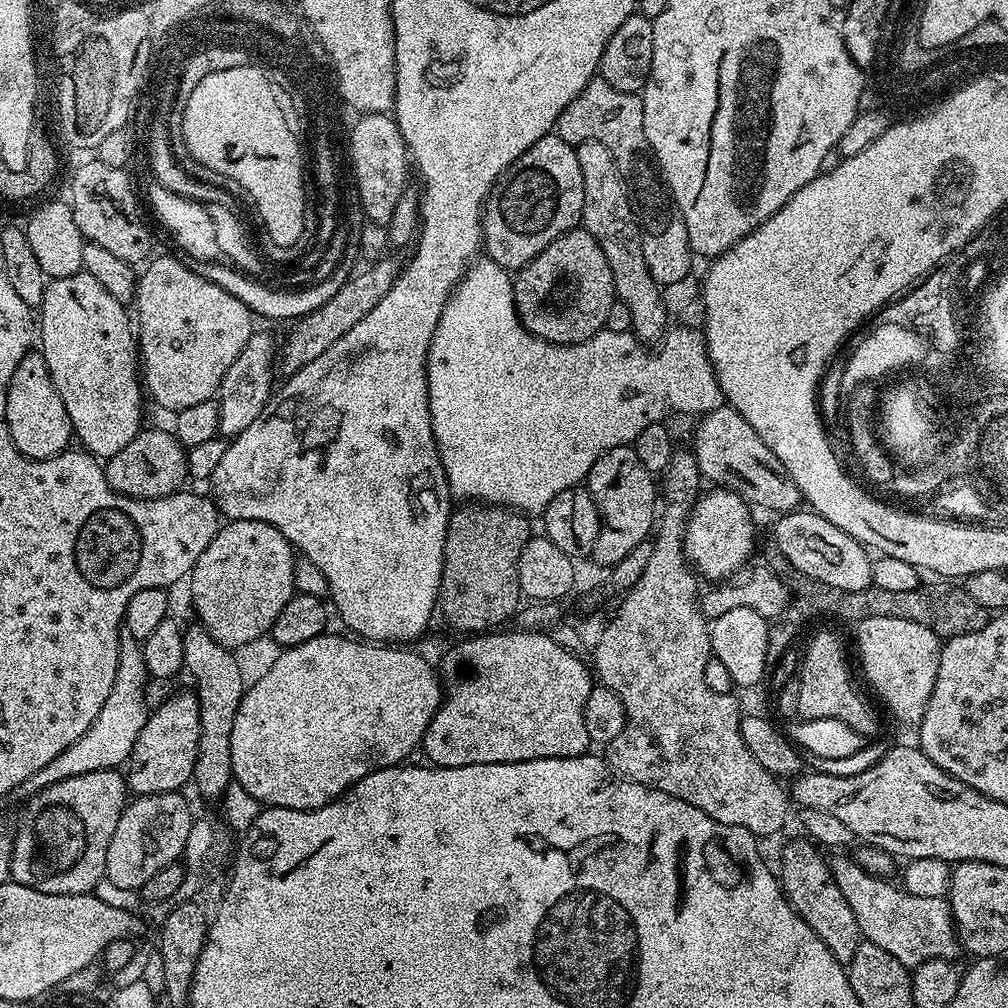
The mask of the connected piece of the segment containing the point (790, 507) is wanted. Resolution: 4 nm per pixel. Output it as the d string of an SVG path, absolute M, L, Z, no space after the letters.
M721 406L704 413L696 424L696 461L700 475L705 481L713 480L713 485L736 492L750 506L756 504L768 512L785 514L801 507L802 497L794 478L782 466L778 454L754 434L754 426L738 414L731 406Z

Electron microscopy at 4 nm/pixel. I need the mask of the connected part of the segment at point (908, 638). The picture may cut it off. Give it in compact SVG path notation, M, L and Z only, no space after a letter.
M866 618L859 621L856 632L856 644L860 647L860 664L864 667L864 676L872 683L880 700L904 724L919 725L926 714L926 702L930 702L930 694L934 690L934 682L938 678L938 662L942 647L941 637L918 622L910 622L906 618Z

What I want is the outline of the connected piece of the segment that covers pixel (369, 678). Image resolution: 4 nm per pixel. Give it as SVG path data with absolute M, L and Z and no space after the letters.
M325 634L318 638L310 638L310 642L302 642L302 646L285 648L280 657L257 678L247 685L242 702L238 706L238 714L234 718L234 730L230 733L230 762L232 778L240 784L246 793L252 795L261 806L270 808L289 808L290 810L314 810L326 806L332 800L338 800L353 784L362 778L374 774L383 768L394 768L405 763L404 760L412 751L421 747L428 723L440 708L442 699L442 681L437 669L428 665L424 656L416 652L407 652L404 646L385 646L380 642L365 642L351 635L332 636Z

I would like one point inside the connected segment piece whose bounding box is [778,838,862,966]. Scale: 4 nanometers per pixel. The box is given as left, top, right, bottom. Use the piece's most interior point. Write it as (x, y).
(807, 879)

